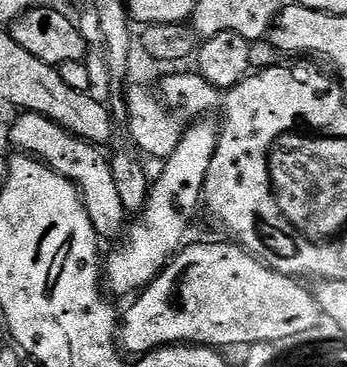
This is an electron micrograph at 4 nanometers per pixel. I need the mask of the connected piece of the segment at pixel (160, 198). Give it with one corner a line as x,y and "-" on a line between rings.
197,119
190,129
182,132
179,143
171,155
164,158
161,178
152,182
149,198
141,217
130,224
127,236
120,242
121,246
103,261
103,285
110,294
136,294
160,275
161,270
173,260
186,240
185,232
189,229
189,220
196,215
203,201
207,167
217,150
219,125
213,119

